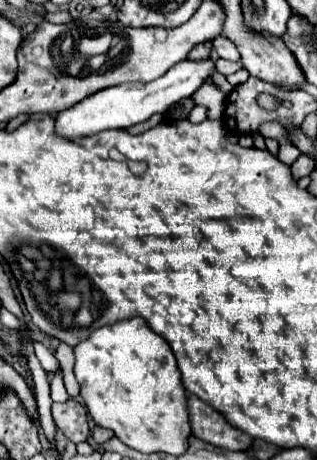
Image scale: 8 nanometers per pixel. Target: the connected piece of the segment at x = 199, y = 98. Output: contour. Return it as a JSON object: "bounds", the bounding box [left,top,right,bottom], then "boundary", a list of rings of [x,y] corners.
{"bounds":[191,82,225,120],"boundary":[[[203,82],[197,92],[191,96],[191,100],[197,106],[205,106],[209,110],[209,120],[217,120],[223,116],[225,106],[225,92],[215,82]]]}

